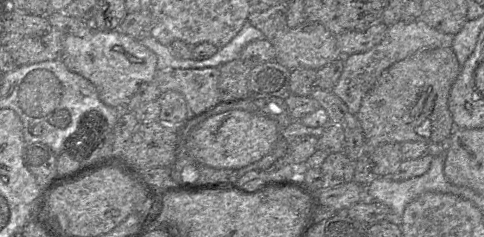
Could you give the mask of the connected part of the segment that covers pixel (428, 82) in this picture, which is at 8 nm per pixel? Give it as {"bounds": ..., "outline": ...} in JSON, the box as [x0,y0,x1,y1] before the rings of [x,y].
{"bounds":[353,47,461,187],"outline":[[[451,47],[418,52],[387,68],[362,100],[356,114],[364,135],[364,152],[355,162],[353,181],[366,187],[373,177],[371,154],[383,144],[423,142],[446,143],[455,129],[448,108],[448,95],[461,66]]]}

